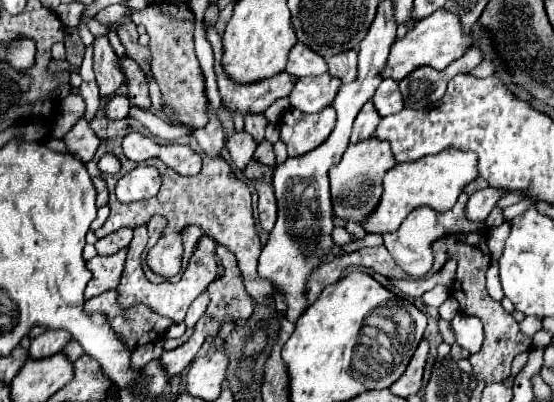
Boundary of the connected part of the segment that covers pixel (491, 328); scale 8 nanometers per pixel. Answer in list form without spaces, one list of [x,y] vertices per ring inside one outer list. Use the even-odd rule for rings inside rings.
[[[469,231],[469,233],[453,233],[447,237],[441,237],[435,243],[435,263],[431,273],[439,271],[449,259],[457,261],[457,279],[453,285],[453,297],[459,301],[461,311],[467,315],[475,315],[481,319],[483,329],[485,329],[485,339],[483,345],[477,353],[469,355],[469,363],[475,373],[475,381],[483,381],[485,385],[489,383],[499,383],[511,373],[511,361],[515,355],[527,351],[531,347],[531,337],[525,337],[519,331],[519,323],[513,319],[511,313],[507,313],[501,303],[493,301],[485,289],[485,273],[491,263],[489,247],[487,247],[487,233],[485,231]]]

